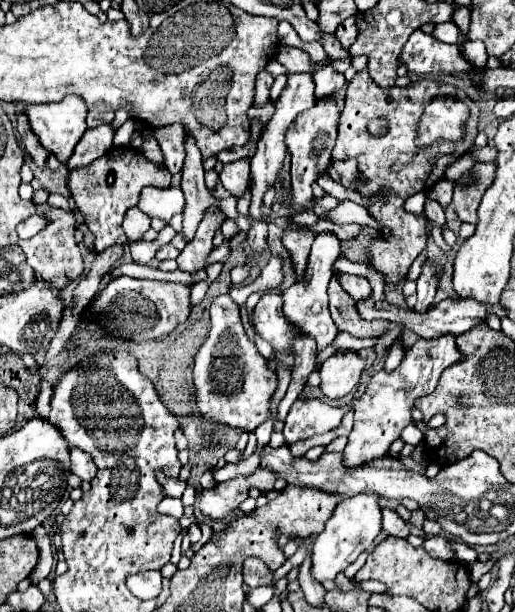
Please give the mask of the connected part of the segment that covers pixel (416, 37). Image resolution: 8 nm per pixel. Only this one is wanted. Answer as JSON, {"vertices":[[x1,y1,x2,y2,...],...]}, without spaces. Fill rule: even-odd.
{"vertices":[[415,30,399,54,399,62,407,66,409,74,455,74,457,70,473,70,473,64,463,58,459,44,445,44,423,30]]}

